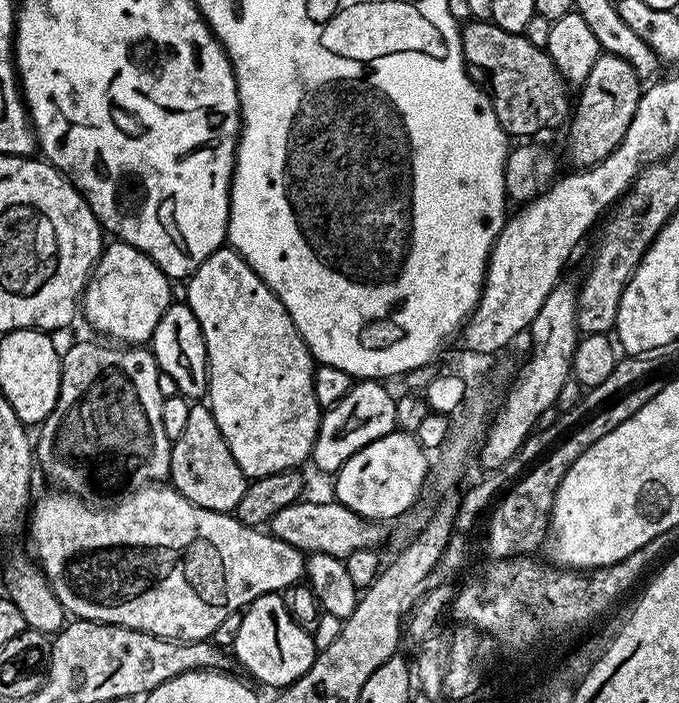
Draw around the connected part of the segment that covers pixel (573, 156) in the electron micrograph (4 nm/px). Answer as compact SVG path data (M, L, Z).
M604 52L594 62L586 82L579 85L580 97L575 97L574 111L567 121L568 160L577 169L588 168L602 162L626 138L630 122L638 110L642 91L642 77L632 69L628 62L622 62L614 54Z

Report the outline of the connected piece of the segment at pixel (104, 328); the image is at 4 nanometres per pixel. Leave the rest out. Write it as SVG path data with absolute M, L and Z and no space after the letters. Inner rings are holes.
M112 242L100 253L92 276L84 288L82 316L100 332L128 346L144 346L151 341L154 326L173 303L169 277L144 252L123 242Z

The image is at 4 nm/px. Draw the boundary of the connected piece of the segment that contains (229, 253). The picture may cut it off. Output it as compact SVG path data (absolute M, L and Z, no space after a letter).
M222 246L210 254L210 258L206 258L206 262L202 262L202 266L198 266L198 270L186 281L186 302L190 310L194 310L194 318L198 318L198 326L202 326L206 342L206 403L218 422L218 430L222 430L222 438L226 438L226 446L230 446L230 454L234 454L234 462L242 466L244 475L249 478L299 469L300 463L312 455L322 409L318 398L314 398L316 368L312 351L294 326L286 306L282 306L267 282L231 246Z

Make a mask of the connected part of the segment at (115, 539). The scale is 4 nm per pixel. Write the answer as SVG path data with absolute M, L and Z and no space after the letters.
M157 482L151 486L135 489L131 494L125 495L128 497L121 504L116 504L113 508L89 506L74 492L56 491L60 492L48 492L45 496L35 497L30 508L30 519L27 521L26 529L28 528L29 534L32 535L32 548L36 551L35 559L44 569L54 594L58 594L58 602L62 602L64 611L69 617L78 620L97 620L103 624L120 624L123 628L142 630L167 640L206 640L214 634L214 630L218 630L220 623L230 614L240 612L258 598L271 592L283 593L284 589L289 588L290 585L301 583L305 579L306 556L299 548L282 542L277 536L267 531L259 532L258 529L235 520L237 518L235 515L199 508L197 504L189 502L181 492L163 483Z

